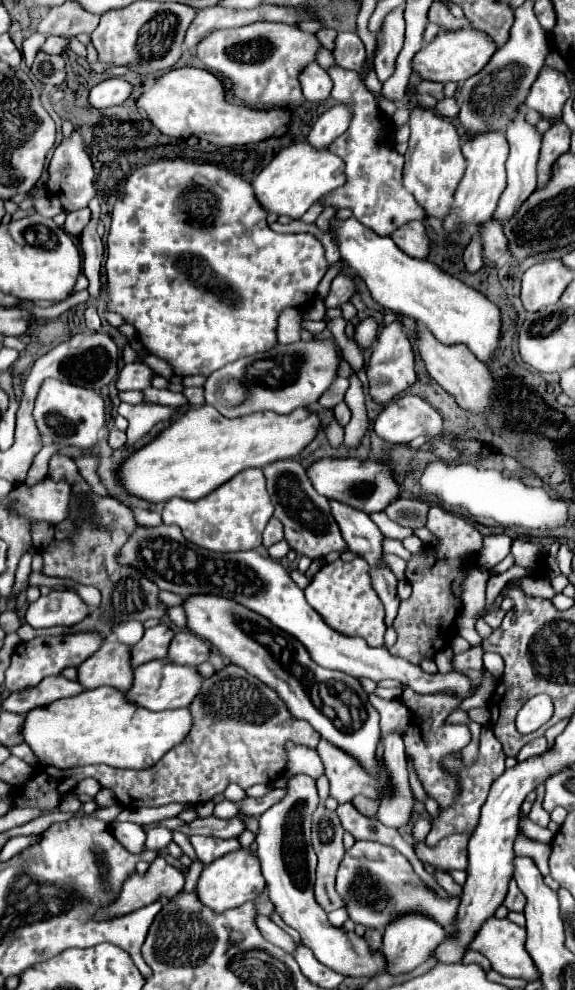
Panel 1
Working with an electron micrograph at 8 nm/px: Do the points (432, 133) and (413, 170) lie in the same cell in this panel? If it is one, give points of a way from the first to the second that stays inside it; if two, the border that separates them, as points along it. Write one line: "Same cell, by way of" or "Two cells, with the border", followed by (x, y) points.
Same cell, by way of (427, 152)

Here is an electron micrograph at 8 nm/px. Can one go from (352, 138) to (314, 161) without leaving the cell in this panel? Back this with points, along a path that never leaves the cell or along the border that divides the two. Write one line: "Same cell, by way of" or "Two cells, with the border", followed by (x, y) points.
Two cells, with the border (319, 200), (328, 192), (333, 192), (336, 188), (346, 183), (343, 160), (339, 156), (332, 154), (328, 149)

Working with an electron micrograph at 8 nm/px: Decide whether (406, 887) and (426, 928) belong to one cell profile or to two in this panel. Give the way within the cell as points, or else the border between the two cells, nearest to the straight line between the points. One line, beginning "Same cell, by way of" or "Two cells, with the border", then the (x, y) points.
Two cells, with the border (383, 931), (395, 917), (407, 911), (419, 910), (428, 914), (435, 921), (438, 921), (446, 929), (447, 933)

